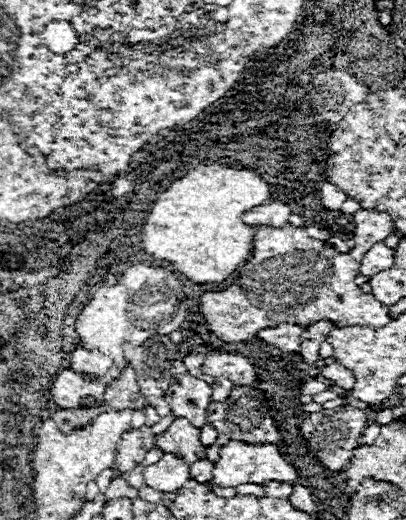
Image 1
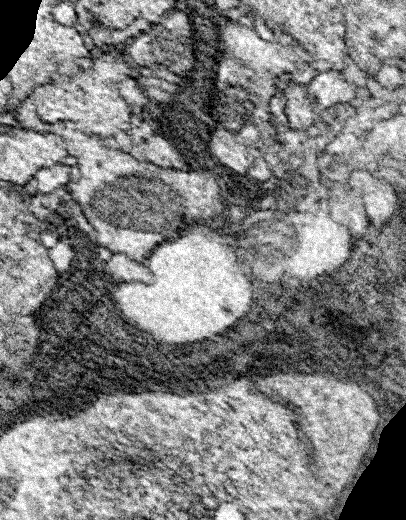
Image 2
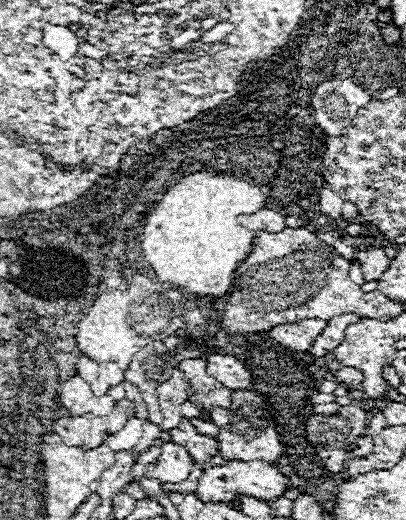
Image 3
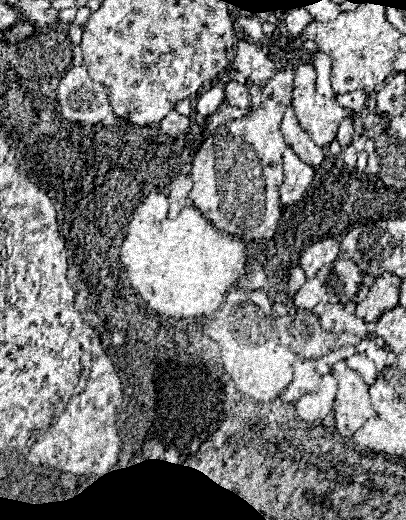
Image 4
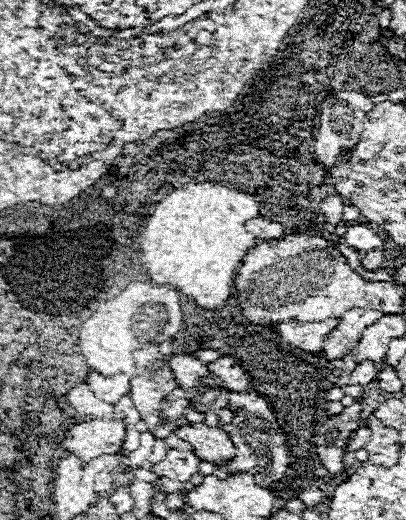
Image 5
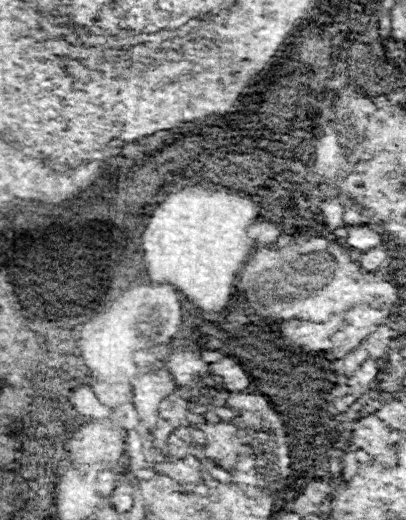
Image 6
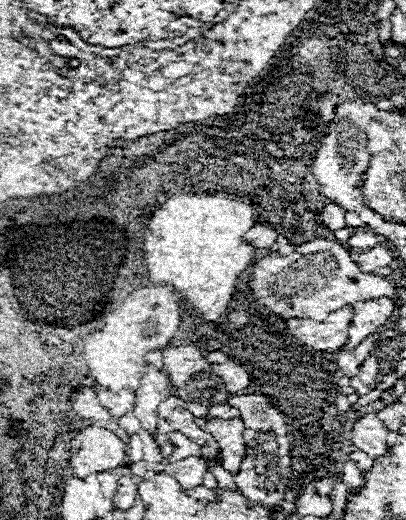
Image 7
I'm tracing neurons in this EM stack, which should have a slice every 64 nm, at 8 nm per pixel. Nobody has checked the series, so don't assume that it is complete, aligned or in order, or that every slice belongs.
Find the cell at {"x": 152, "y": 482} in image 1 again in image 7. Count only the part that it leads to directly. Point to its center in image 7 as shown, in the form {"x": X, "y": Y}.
{"x": 190, "y": 472}

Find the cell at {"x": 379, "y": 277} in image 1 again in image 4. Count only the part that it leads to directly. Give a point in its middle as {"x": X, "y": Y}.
{"x": 252, "y": 60}

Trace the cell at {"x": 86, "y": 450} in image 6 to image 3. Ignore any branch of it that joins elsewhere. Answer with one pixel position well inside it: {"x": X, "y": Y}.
{"x": 88, "y": 432}

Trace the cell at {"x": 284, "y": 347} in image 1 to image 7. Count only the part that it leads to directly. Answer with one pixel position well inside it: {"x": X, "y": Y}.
{"x": 332, "y": 334}

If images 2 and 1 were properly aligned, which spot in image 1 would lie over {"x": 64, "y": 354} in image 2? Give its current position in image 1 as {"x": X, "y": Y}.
{"x": 284, "y": 113}

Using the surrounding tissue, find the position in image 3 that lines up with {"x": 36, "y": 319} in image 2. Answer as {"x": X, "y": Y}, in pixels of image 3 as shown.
{"x": 324, "y": 131}

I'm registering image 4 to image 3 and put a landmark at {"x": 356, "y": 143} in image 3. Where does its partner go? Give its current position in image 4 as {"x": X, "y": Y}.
{"x": 117, "y": 87}

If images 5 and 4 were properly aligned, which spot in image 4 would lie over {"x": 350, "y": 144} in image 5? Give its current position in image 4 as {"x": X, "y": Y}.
{"x": 117, "y": 94}

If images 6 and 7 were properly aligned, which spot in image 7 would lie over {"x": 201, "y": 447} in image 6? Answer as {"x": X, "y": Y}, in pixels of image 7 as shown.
{"x": 201, "y": 447}

